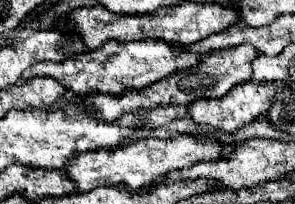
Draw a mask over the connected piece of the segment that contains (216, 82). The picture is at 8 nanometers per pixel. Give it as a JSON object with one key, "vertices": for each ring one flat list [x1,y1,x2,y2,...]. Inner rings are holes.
{"vertices":[[243,44,239,48,227,48,227,50,219,50,213,52,209,56,203,56,199,60,199,64,195,64,193,68,187,70,177,70,173,74,169,74,167,78,139,90,139,92,127,92,127,96,89,96,87,98,87,108,95,114,99,114,105,122,115,122,119,116,127,114,127,112,145,112,145,110,153,110,159,106,175,106,175,104,191,104,197,98,221,98,225,96,233,86,243,84,251,78,251,60,257,56,255,48,251,48,249,44]]}

